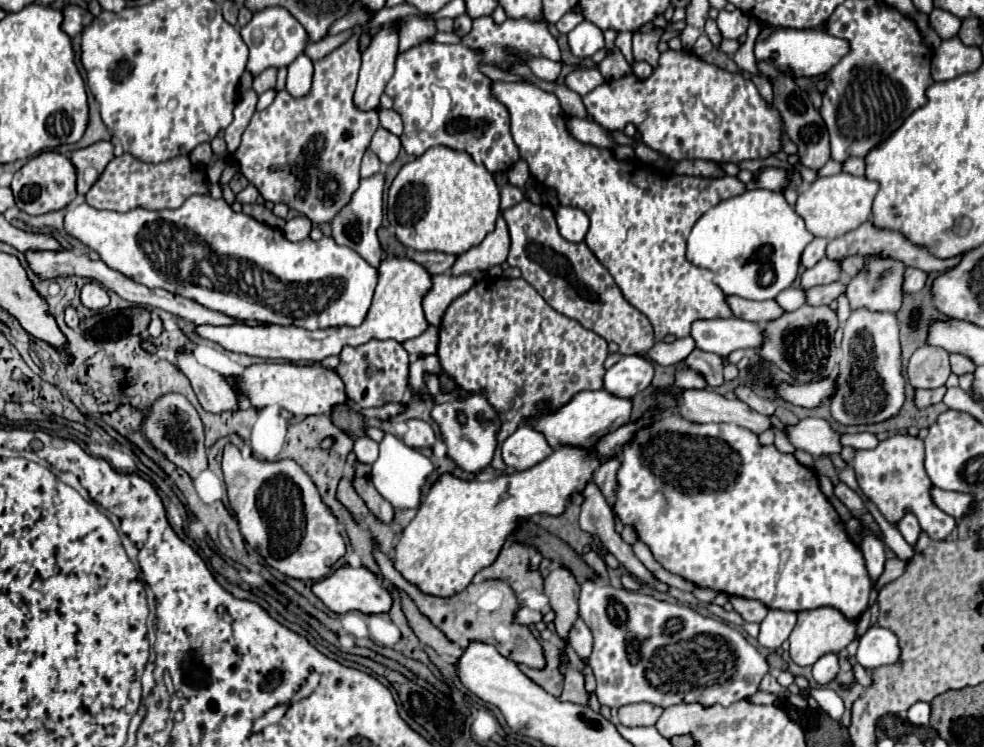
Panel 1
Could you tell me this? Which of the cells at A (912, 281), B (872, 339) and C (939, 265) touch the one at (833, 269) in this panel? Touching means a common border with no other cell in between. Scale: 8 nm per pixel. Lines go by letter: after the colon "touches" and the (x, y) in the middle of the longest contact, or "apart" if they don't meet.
A: apart
B: apart
C: touches (833, 258)

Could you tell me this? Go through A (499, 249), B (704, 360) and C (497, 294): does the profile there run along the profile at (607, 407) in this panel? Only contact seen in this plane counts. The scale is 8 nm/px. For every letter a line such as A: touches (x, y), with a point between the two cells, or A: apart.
A: apart
B: apart
C: touches (565, 403)

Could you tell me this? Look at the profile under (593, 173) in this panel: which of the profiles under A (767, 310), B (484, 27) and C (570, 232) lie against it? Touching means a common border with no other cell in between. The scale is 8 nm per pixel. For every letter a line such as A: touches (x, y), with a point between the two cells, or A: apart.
A: touches (729, 305)
B: touches (509, 119)
C: touches (583, 212)

